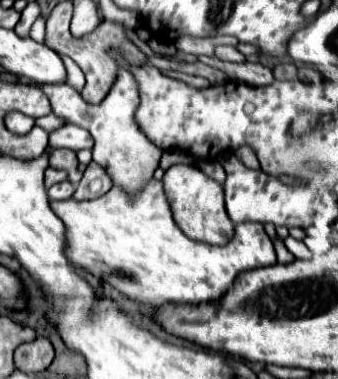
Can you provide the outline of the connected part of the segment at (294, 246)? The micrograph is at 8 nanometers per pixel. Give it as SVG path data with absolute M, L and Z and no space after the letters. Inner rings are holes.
M287 237L285 239L285 245L287 249L297 257L297 259L311 259L311 251L307 249L307 245L303 241L297 241L293 237Z

